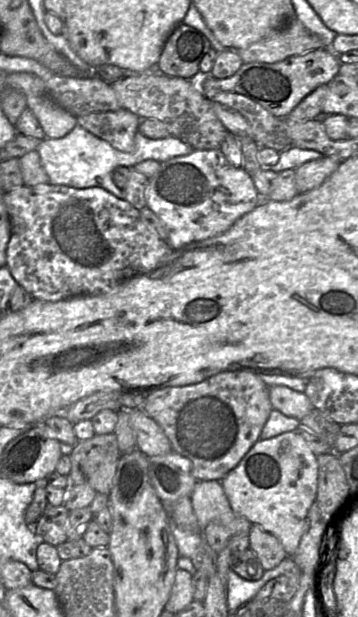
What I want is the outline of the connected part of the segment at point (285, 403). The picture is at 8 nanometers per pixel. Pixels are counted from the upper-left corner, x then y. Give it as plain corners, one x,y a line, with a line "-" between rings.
284,385
270,386
269,397
273,409
299,421
314,409
304,392
297,392

